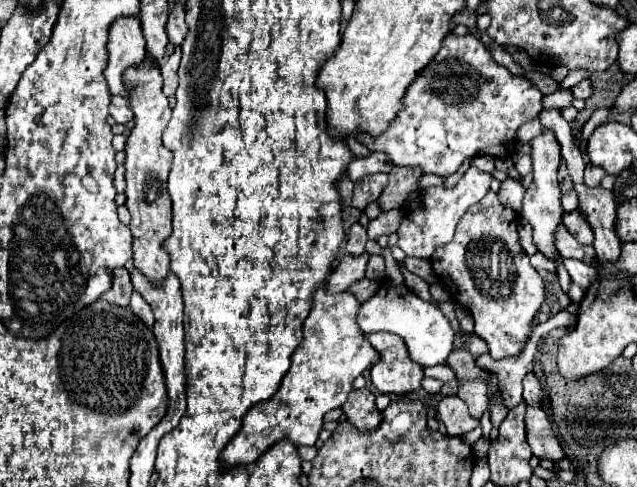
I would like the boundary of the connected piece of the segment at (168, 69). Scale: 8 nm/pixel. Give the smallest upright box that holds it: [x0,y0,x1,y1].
[161,47,181,95]

